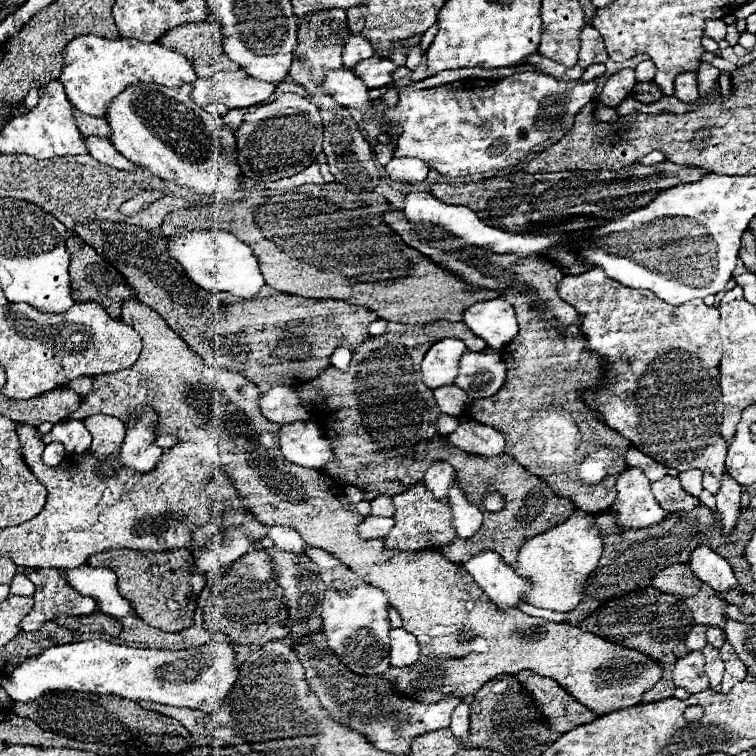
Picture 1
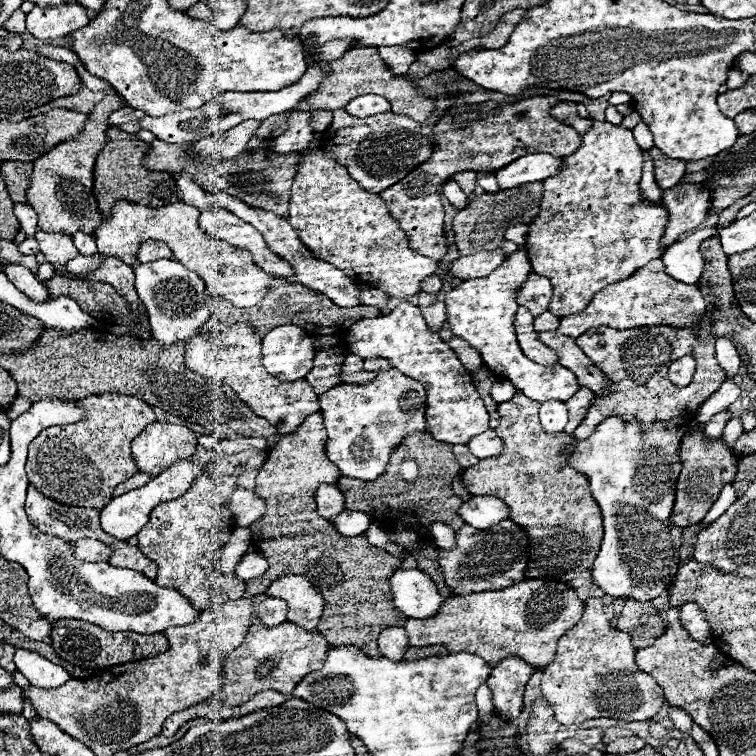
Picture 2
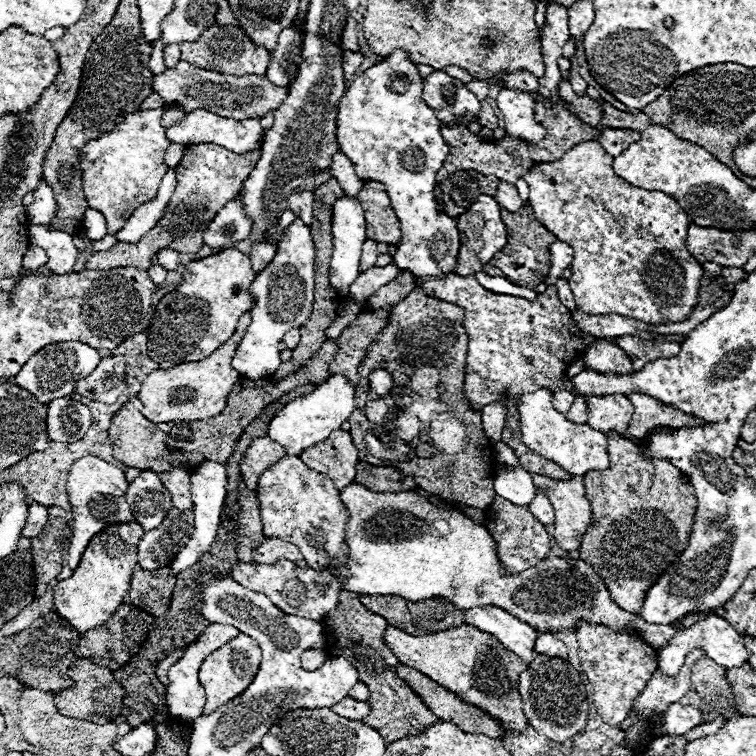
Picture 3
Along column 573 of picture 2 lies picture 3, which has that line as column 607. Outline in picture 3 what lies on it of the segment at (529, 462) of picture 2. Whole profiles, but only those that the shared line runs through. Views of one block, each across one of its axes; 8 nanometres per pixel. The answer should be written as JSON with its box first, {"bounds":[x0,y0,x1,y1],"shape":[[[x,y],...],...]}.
{"bounds":[580,436,698,614],"shape":[[[612,436],[608,438],[608,454],[610,466],[606,470],[590,470],[584,476],[594,520],[582,536],[580,560],[596,568],[622,610],[638,614],[650,586],[686,550],[698,500],[686,474],[670,460],[646,458],[636,442]]]}

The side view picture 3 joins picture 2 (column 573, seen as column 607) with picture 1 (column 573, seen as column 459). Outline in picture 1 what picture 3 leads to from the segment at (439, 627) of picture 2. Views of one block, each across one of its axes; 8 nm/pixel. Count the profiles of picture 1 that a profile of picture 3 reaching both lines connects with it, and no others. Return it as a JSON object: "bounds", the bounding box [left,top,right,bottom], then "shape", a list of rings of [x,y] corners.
{"bounds":[516,510,602,612],"shape":[[[574,510],[566,522],[530,538],[518,552],[516,572],[532,580],[526,602],[536,608],[570,612],[578,606],[588,576],[596,570],[602,554],[602,538],[596,528],[596,514]]]}

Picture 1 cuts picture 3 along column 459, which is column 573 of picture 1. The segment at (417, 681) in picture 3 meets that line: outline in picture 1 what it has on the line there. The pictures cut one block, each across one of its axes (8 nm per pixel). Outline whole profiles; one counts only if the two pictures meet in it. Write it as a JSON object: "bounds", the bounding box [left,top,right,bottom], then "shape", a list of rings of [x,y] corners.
{"bounds":[516,670,598,734],"shape":[[[524,670],[516,674],[516,680],[520,680],[520,684],[534,696],[536,704],[544,712],[552,730],[558,730],[564,734],[572,730],[572,726],[580,726],[598,716],[594,710],[582,706],[576,698],[572,698],[552,678],[538,676],[530,670]]]}

